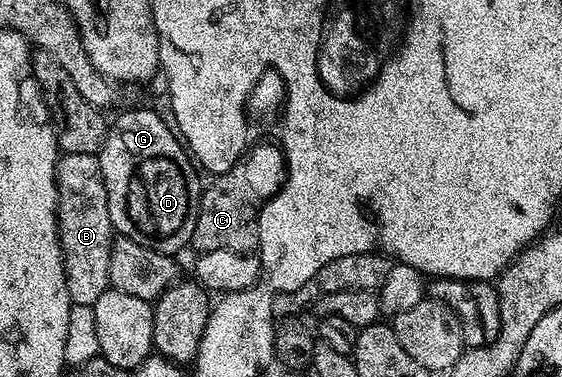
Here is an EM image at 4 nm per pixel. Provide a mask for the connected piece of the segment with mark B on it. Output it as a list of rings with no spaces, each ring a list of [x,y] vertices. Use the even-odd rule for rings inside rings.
[[[87,153],[62,154],[57,160],[57,239],[61,242],[61,260],[65,263],[65,284],[70,304],[92,307],[102,293],[110,290],[109,266],[114,238],[100,158]]]

